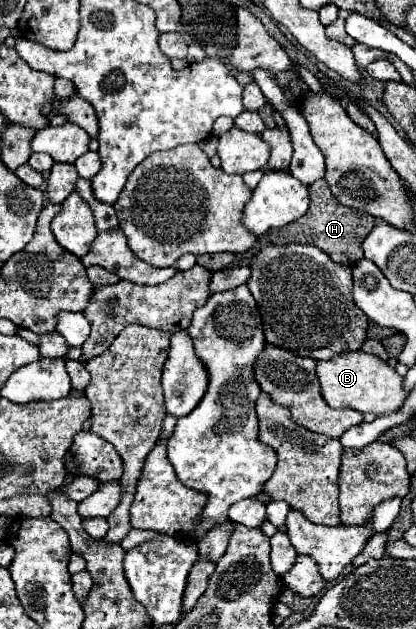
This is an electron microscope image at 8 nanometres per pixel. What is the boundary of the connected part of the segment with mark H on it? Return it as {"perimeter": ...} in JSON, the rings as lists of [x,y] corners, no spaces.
{"perimeter":[[[324,179],[308,185],[308,193],[310,193],[310,201],[312,201],[308,213],[304,217],[300,217],[300,221],[292,221],[292,225],[286,225],[284,229],[268,231],[268,239],[274,245],[286,245],[286,243],[314,245],[314,247],[322,249],[324,253],[328,253],[332,261],[336,261],[340,265],[348,265],[348,267],[354,265],[356,261],[360,261],[364,257],[362,255],[362,241],[376,225],[374,217],[368,213],[356,211],[352,207],[340,205],[336,201],[336,197],[330,193]]]}

